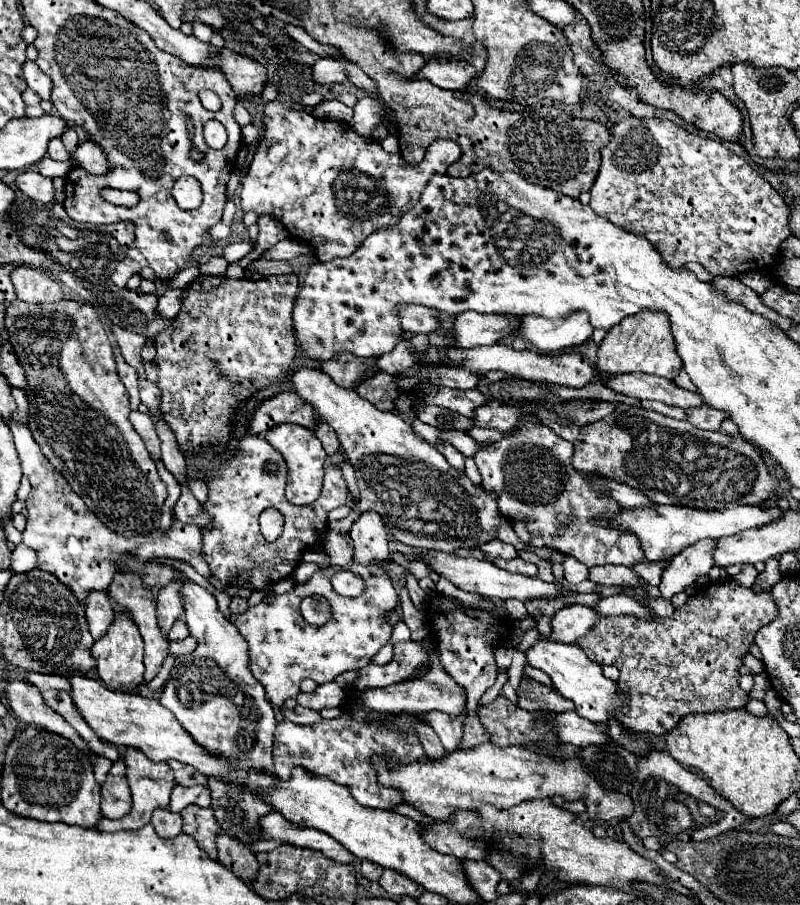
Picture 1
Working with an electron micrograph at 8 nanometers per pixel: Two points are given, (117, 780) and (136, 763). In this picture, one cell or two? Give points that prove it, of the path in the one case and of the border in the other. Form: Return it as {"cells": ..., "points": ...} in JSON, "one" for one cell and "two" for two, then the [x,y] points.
{"cells":"two","points":[[105,820],[120,820],[130,812],[132,799],[127,778],[127,763],[124,758]]}

